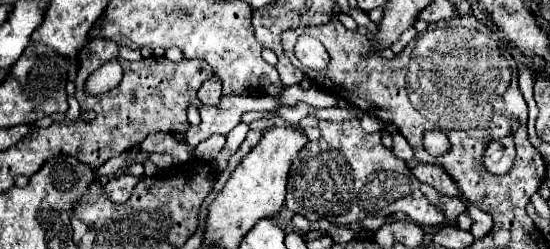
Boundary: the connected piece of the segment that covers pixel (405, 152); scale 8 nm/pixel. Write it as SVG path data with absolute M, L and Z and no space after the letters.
M398 132L392 134L392 154L396 154L396 158L400 158L400 160L404 160L404 162L408 162L408 160L414 158L414 152L412 152L410 144L408 144L406 138L400 136Z

